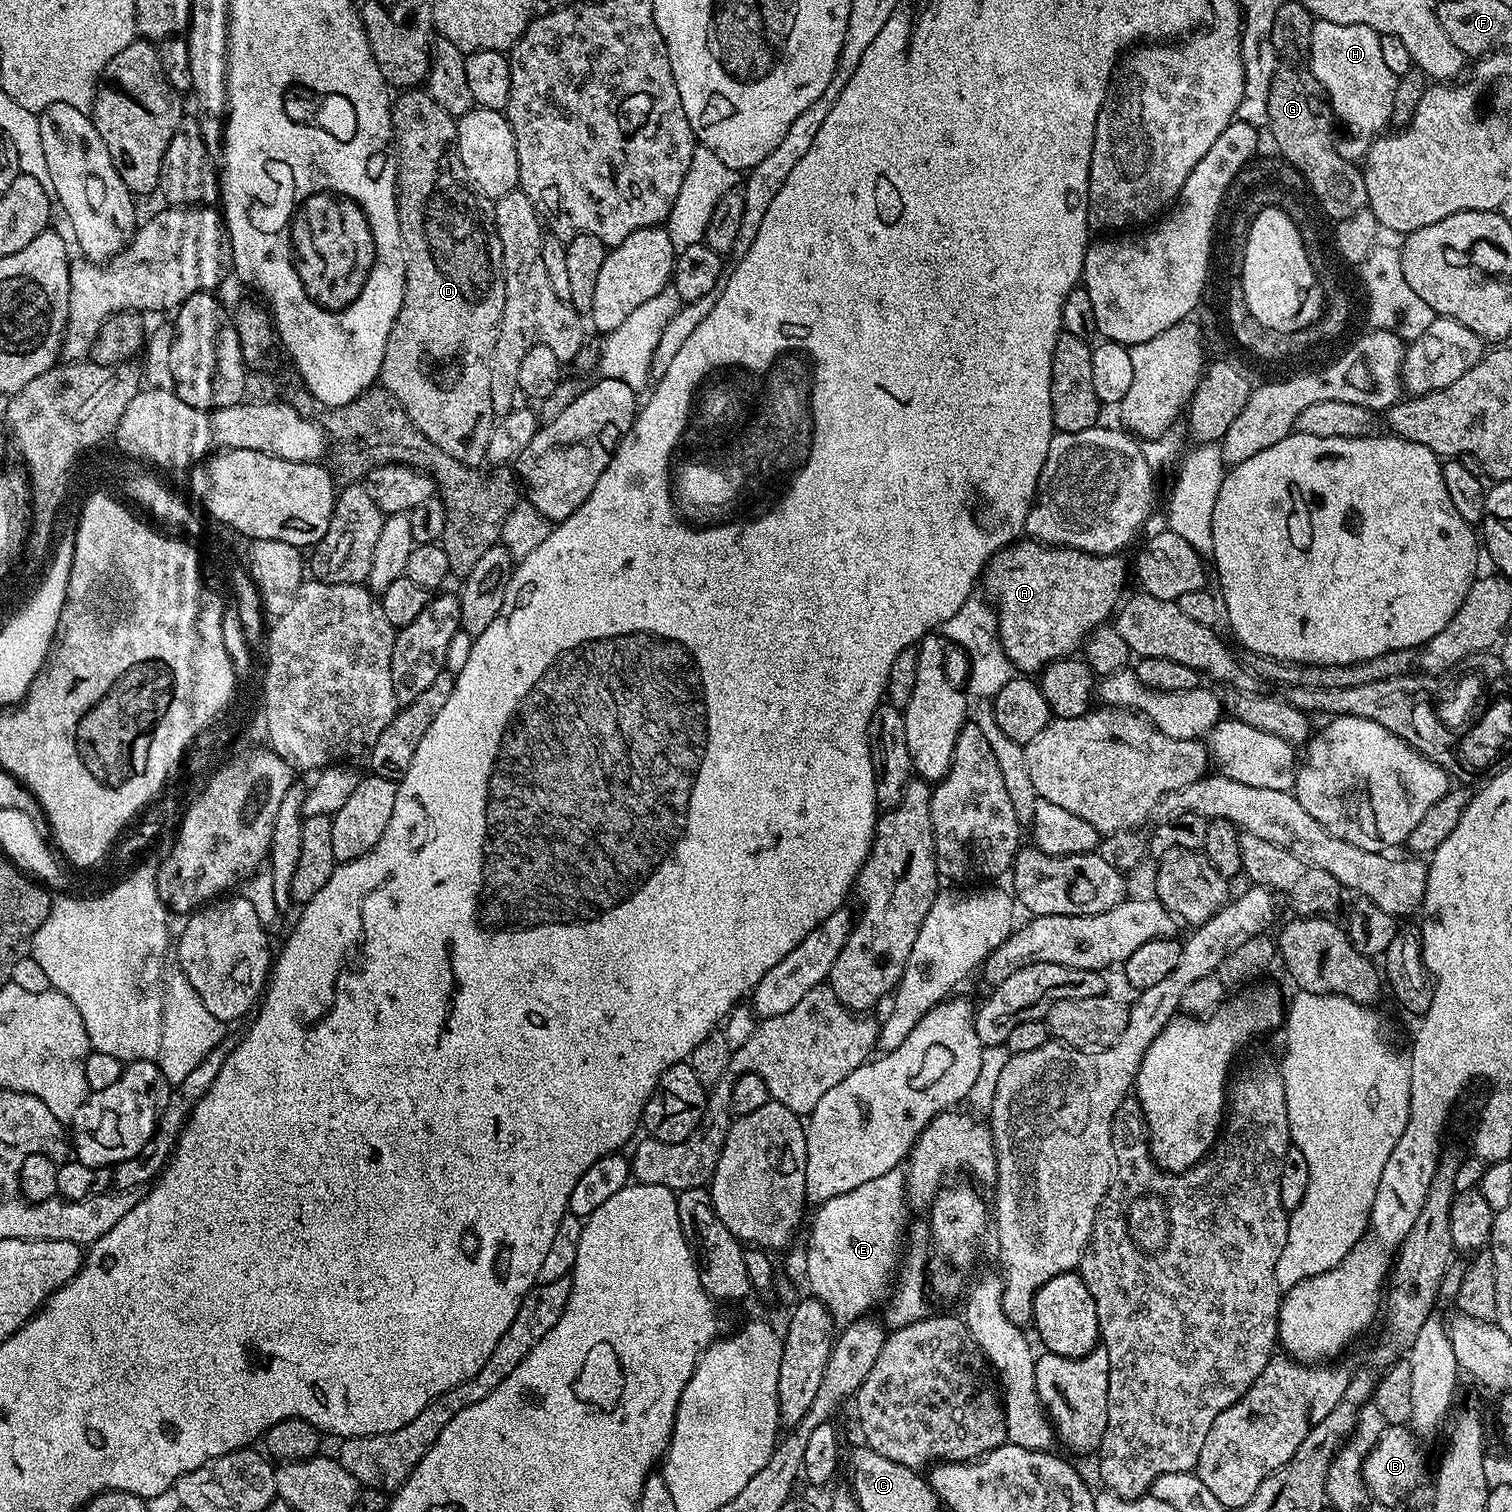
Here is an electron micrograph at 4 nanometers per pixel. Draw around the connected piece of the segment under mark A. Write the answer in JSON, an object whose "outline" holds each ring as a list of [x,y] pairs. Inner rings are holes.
{"outline":[[[1031,538],[1025,539],[1024,548],[1009,547],[1007,550],[1001,551],[988,561],[982,573],[982,585],[986,591],[992,595],[991,603],[994,605],[997,618],[997,626],[999,628],[999,642],[1004,647],[1004,652],[1008,656],[1011,667],[1020,674],[1036,674],[1039,673],[1047,664],[1055,660],[1062,660],[1073,655],[1072,652],[1081,647],[1093,630],[1109,619],[1115,613],[1118,605],[1121,603],[1122,595],[1120,591],[1124,588],[1124,556],[1117,554],[1114,556],[1091,556],[1089,552],[1079,552],[1073,548],[1057,548],[1047,544],[1041,544]]]}

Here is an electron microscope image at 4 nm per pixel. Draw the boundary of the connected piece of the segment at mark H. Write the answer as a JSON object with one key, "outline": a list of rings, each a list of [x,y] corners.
{"outline":[[[1316,20],[1312,26],[1307,63],[1312,64],[1311,79],[1324,87],[1328,102],[1337,121],[1344,123],[1348,137],[1339,141],[1342,158],[1359,161],[1367,153],[1376,137],[1389,127],[1394,110],[1394,90],[1398,77],[1390,74],[1382,58],[1380,33],[1370,26],[1351,24],[1342,26],[1338,22]]]}

